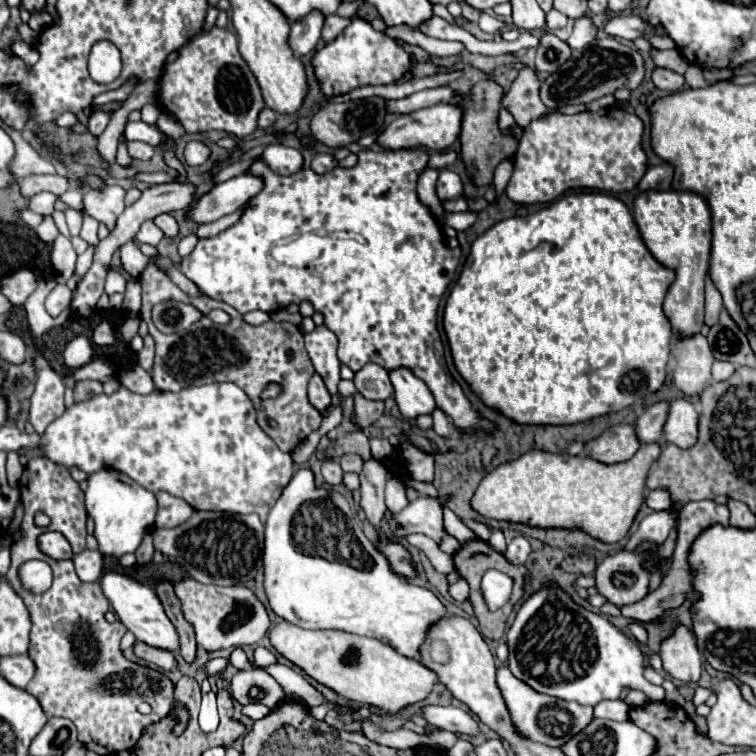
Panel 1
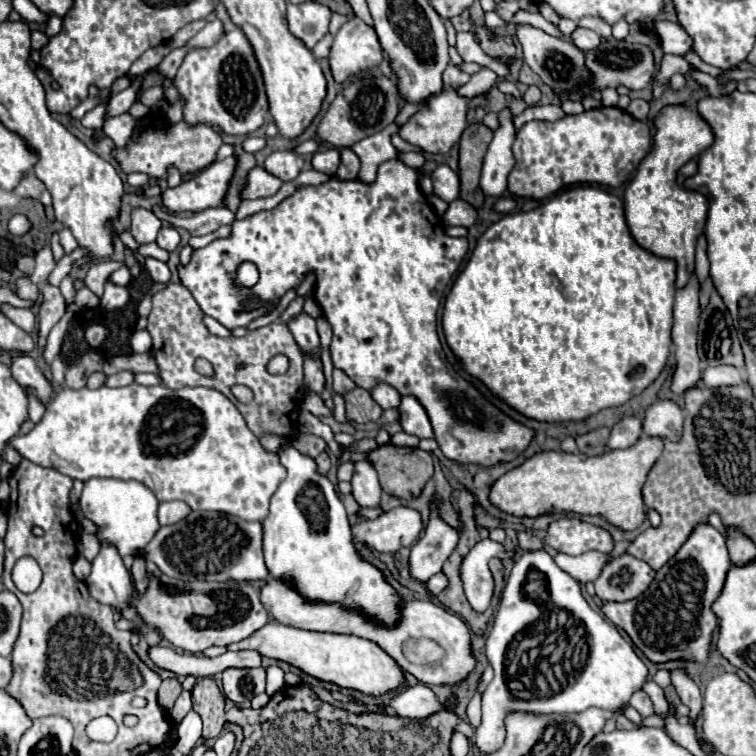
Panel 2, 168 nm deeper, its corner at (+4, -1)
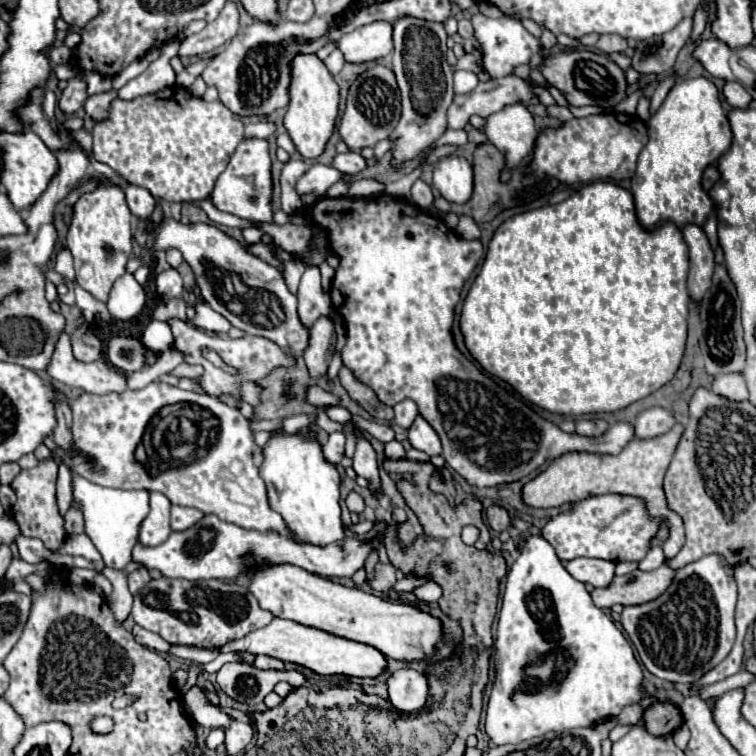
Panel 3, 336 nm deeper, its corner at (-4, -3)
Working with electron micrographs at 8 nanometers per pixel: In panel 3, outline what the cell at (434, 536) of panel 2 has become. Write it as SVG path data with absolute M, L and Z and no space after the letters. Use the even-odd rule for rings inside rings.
M402 578L402 580L398 580L396 584L394 584L394 590L396 592L414 592L416 588L420 588L420 586L424 586L426 582L428 582L430 578Z

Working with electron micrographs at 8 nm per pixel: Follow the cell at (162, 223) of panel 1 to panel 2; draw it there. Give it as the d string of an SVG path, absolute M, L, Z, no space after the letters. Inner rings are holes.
M162 228L162 230L158 232L156 244L158 244L160 248L164 248L166 252L174 252L174 250L178 248L178 244L180 244L180 236L178 236L176 228Z

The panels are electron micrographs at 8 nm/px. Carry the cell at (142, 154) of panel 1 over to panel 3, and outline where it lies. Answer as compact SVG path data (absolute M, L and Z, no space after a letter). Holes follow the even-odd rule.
M166 88L160 94L148 94L130 102L114 100L110 118L96 122L92 136L96 160L106 162L130 184L150 190L156 198L170 202L192 202L210 196L216 178L226 168L236 146L242 142L244 124L226 106L222 106L220 100L204 102L200 98L190 98L188 92L184 96L182 88Z

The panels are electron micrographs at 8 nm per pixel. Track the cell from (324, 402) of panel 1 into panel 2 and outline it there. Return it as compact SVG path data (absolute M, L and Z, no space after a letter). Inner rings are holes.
M304 354L304 384L308 390L314 390L318 394L324 390L324 372L318 356Z

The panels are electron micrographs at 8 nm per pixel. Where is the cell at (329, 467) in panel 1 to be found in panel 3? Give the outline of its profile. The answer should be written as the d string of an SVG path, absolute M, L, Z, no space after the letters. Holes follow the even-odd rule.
M334 432L330 434L326 446L322 448L324 450L324 458L330 462L330 464L340 464L340 460L344 458L344 434L342 432Z

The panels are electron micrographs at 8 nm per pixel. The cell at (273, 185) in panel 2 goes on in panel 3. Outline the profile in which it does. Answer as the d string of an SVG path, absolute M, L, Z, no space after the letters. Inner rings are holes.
M312 164L310 170L296 182L296 192L298 196L304 196L304 194L324 196L328 188L338 180L342 180L342 172L334 170L332 166Z

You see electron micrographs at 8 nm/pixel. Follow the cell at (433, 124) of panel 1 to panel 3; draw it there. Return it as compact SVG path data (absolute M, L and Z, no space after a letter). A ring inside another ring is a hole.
M518 76L480 82L468 94L456 94L448 110L448 128L464 130L470 116L490 116L508 104L532 98L530 86Z

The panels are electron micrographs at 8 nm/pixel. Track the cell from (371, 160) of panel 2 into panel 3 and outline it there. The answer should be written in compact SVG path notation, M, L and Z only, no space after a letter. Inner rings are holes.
M360 178L352 182L348 196L352 198L374 198L380 192L384 192L384 184L378 178Z

